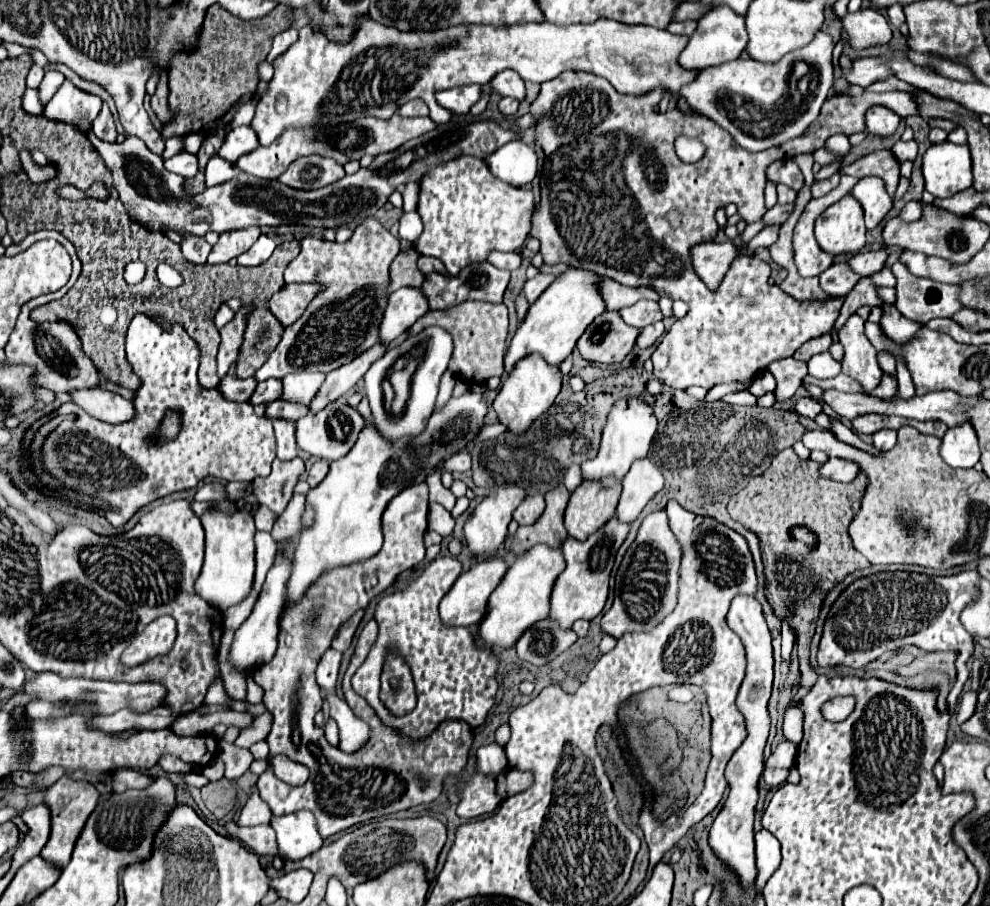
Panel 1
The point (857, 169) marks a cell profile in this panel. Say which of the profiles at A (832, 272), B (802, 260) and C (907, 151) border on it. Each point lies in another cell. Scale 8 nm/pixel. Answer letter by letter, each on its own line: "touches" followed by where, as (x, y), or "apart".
A: apart
B: touches (850, 175)
C: touches (895, 156)

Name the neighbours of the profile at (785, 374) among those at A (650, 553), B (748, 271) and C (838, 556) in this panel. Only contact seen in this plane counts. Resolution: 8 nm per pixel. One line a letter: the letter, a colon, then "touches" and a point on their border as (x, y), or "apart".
A: apart
B: touches (777, 359)
C: apart

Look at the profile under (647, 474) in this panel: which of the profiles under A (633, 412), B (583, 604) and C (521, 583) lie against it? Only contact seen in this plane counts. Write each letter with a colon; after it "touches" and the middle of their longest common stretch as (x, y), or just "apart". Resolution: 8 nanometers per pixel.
A: touches (632, 464)
B: touches (621, 520)
C: apart

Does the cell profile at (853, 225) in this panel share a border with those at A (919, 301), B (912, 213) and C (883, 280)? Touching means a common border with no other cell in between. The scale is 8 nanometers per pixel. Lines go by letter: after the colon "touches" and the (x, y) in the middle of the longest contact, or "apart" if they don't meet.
A: apart
B: apart
C: apart

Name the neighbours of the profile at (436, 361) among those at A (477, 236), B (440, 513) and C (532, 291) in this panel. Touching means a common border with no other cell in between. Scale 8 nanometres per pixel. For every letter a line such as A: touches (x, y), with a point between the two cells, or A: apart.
A: apart
B: apart
C: apart

